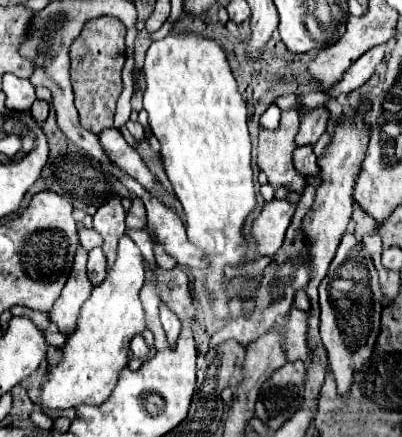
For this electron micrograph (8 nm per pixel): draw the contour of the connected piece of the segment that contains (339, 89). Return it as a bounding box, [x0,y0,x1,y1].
[326,45,386,99]

